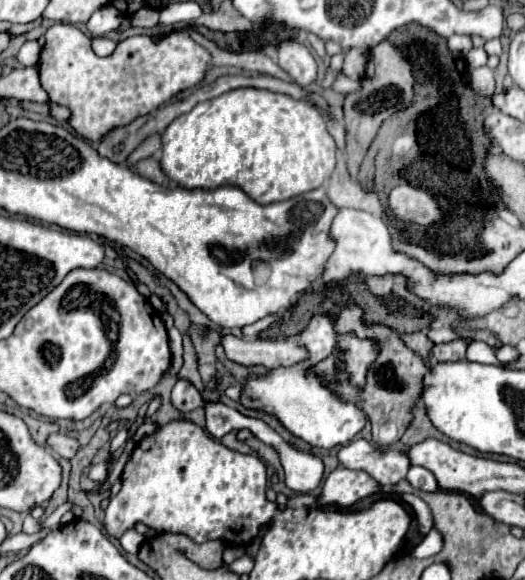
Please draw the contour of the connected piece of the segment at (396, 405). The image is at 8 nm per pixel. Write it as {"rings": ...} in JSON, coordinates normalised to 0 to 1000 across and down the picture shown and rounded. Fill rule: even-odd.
{"rings":[[[669,526],[650,536],[650,543],[638,557],[638,567],[642,567],[642,578],[676,574],[680,581],[714,588],[714,595],[722,598],[722,616],[707,626],[707,636],[699,640],[699,657],[695,657],[691,671],[684,674],[684,671],[676,671],[676,664],[669,664],[669,650],[661,650],[661,643],[653,643],[653,622],[646,622],[642,609],[638,609],[638,616],[623,616],[623,622],[611,622],[608,629],[600,629],[600,643],[608,643],[608,650],[615,650],[623,657],[623,664],[630,664],[630,674],[642,684],[653,684],[653,691],[676,691],[676,698],[688,698],[688,705],[707,722],[710,760],[722,771],[741,771],[760,760],[760,753],[771,747],[771,740],[783,726],[783,702],[787,702],[790,688],[802,681],[806,647],[813,643],[813,626],[802,622],[783,602],[775,602],[768,595],[768,588],[760,584],[760,578],[749,574],[749,567],[741,567],[733,560],[695,564],[688,547],[691,547],[691,536],[680,526]],[[630,643],[638,643],[638,657],[630,657]]]}

